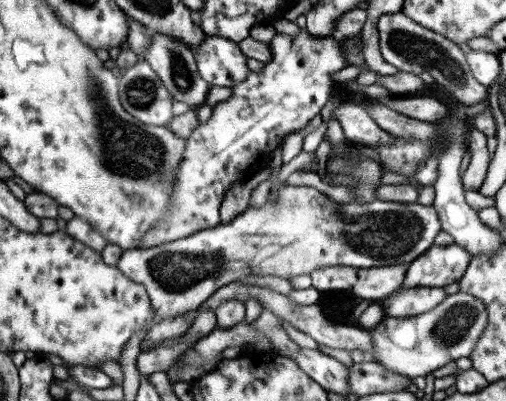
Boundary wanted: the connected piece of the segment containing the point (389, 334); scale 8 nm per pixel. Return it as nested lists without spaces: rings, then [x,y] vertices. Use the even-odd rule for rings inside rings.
[[[457,291],[445,297],[428,312],[405,318],[383,317],[370,332],[372,357],[370,362],[386,370],[407,376],[425,376],[458,358],[465,358],[474,349],[476,341],[486,329],[486,305],[471,294]]]

